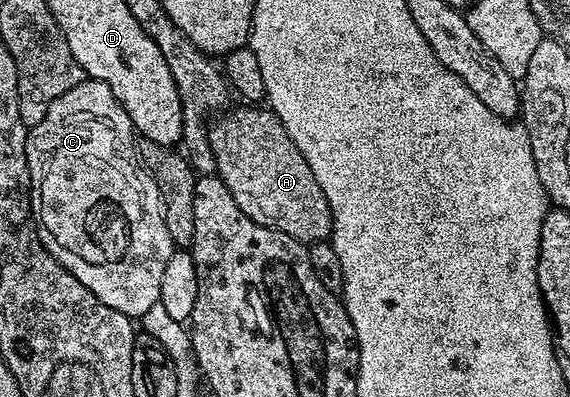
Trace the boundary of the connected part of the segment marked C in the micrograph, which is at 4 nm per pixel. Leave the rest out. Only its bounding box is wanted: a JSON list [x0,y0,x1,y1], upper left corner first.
[26,77,176,321]

